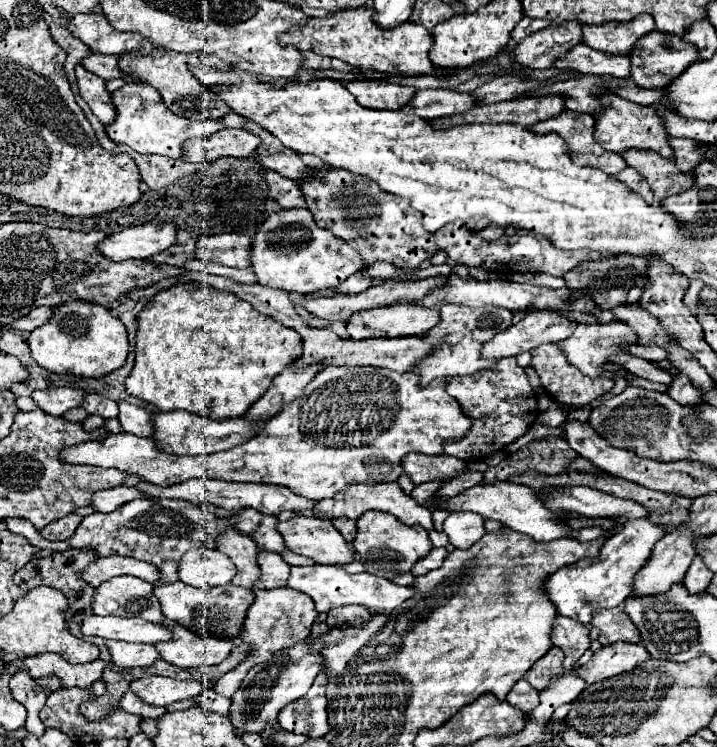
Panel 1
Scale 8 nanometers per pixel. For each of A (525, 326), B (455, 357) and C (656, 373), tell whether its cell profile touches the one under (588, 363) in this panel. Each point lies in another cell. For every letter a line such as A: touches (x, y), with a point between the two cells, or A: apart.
A: touches (569, 335)
B: apart
C: touches (615, 355)

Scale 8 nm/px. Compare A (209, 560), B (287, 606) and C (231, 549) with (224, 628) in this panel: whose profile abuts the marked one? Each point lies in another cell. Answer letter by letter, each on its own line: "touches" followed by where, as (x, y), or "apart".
A: touches (201, 587)
B: touches (245, 614)
C: touches (241, 586)

